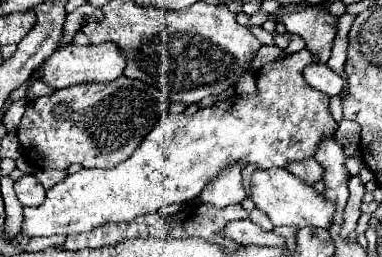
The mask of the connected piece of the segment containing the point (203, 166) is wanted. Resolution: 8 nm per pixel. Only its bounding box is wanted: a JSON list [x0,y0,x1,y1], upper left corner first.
[21,48,337,238]

